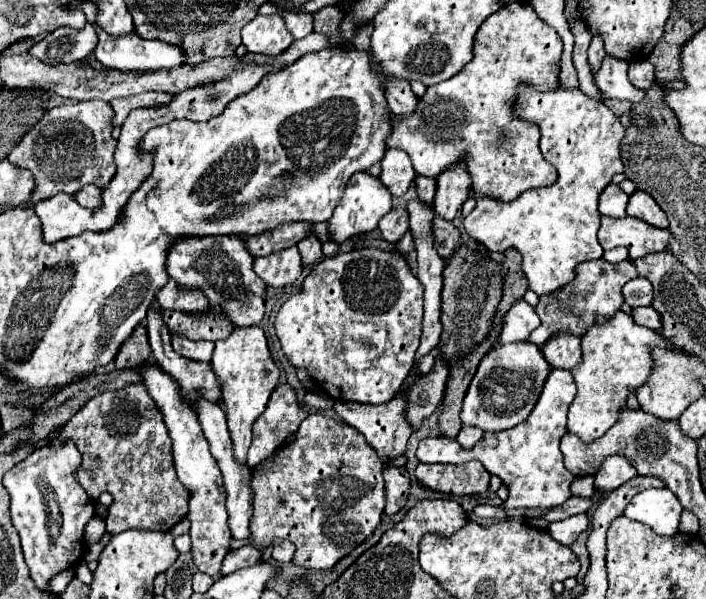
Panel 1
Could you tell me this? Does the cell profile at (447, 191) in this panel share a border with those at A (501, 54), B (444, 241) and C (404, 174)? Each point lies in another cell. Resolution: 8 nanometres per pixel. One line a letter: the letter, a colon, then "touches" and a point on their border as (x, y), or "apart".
A: touches (470, 175)
B: touches (443, 217)
C: apart

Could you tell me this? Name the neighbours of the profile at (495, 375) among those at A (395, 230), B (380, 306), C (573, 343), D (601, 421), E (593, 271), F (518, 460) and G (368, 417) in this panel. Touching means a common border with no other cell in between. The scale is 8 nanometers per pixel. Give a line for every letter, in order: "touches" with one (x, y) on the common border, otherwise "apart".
A: apart
B: apart
C: touches (545, 359)
D: apart
E: touches (533, 344)
F: touches (528, 414)
G: apart

